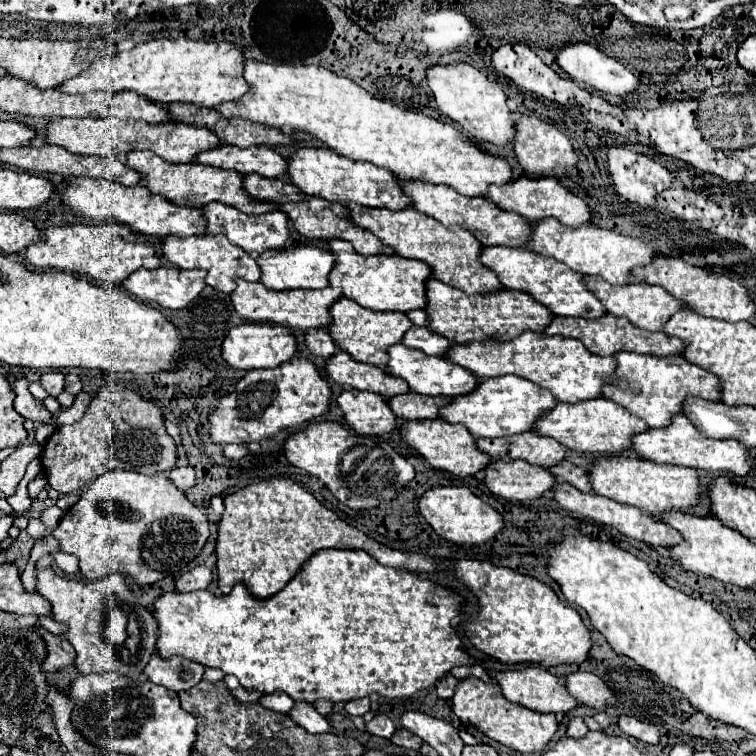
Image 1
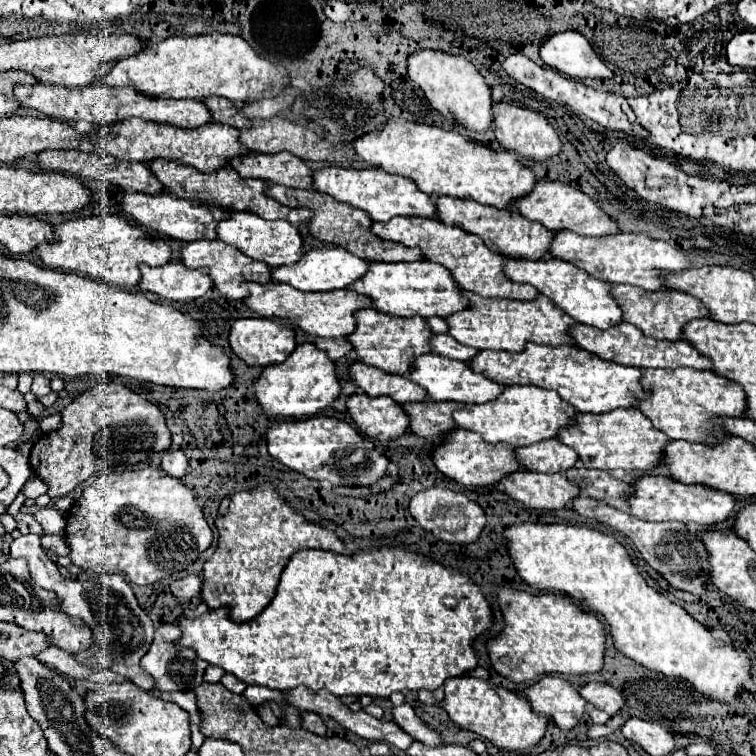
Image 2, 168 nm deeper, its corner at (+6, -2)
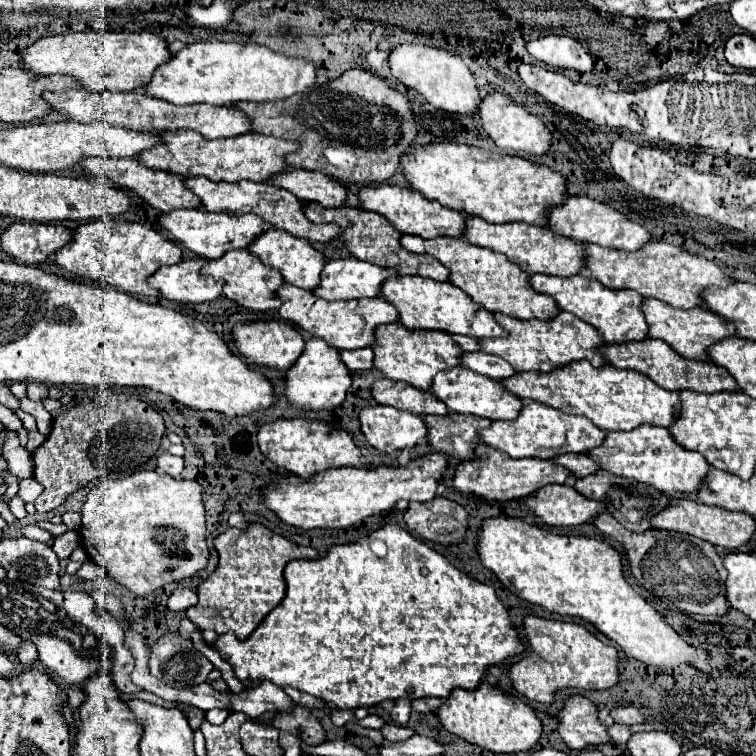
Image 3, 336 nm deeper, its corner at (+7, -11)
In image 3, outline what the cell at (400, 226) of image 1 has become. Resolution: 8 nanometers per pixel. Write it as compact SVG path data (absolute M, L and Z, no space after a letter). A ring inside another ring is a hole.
M402 235L400 245L412 253L424 253L438 259L444 267L450 269L448 281L460 287L478 305L486 307L492 313L502 311L518 319L544 319L544 321L560 313L560 309L556 307L556 301L552 301L548 295L536 293L528 283L528 275L500 253L492 253L490 249L472 245L464 239L452 239L452 237L424 239L420 235Z

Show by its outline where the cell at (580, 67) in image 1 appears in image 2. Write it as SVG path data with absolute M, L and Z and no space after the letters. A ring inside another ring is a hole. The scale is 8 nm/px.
M573 30L549 36L541 44L539 54L547 66L569 78L613 78L613 72L601 62L587 38Z

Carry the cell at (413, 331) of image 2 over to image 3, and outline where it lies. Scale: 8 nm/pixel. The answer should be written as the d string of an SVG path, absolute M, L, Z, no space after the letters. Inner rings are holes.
M400 323L390 325L378 325L374 333L374 367L386 377L394 381L406 381L416 389L428 391L432 385L432 379L438 371L446 371L456 367L462 355L462 349L448 337L448 333L442 331L412 331L402 327Z

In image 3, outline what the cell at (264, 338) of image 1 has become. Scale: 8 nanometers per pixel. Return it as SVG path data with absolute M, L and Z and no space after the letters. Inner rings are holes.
M286 321L238 323L238 325L234 325L232 335L234 335L234 343L238 347L238 353L244 357L244 361L248 365L260 365L260 367L278 369L278 371L290 369L304 349L302 335L296 331L296 327L292 327Z

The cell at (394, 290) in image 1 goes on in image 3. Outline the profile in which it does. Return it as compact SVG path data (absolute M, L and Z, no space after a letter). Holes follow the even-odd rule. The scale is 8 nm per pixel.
M404 275L396 279L386 279L380 285L380 297L384 297L388 303L392 303L398 311L398 323L402 323L408 329L438 329L444 333L460 333L474 339L482 337L502 337L506 331L496 323L494 315L474 303L460 287L444 281L434 281L426 277L416 275Z

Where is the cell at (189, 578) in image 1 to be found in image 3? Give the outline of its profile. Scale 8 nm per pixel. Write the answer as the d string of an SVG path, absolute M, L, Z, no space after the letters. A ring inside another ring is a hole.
M178 587L178 589L172 591L172 595L170 595L170 599L168 599L168 609L170 609L170 611L186 611L188 607L192 607L192 605L196 605L196 603L198 603L196 591Z

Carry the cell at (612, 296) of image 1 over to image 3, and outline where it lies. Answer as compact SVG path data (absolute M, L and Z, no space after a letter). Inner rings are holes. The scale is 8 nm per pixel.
M644 299L642 303L642 311L648 323L648 337L658 337L662 341L666 341L678 355L686 357L686 359L696 359L696 361L704 361L708 359L706 349L724 339L724 337L732 337L734 335L734 325L728 323L726 319L720 319L716 313L708 311L706 307L698 305L692 309L676 309L670 307L658 299Z

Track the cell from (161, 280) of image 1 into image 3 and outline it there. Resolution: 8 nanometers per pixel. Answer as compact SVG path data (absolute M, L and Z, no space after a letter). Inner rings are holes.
M184 259L182 263L160 267L148 277L148 285L160 291L160 297L176 303L204 303L222 295L222 281L200 275L204 259Z

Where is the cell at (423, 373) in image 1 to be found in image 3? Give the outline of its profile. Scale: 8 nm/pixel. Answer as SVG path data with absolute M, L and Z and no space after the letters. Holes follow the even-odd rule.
M460 365L454 367L452 371L440 371L436 375L436 379L432 381L430 393L436 395L454 413L470 413L470 415L486 417L490 421L516 419L520 409L522 409L522 399L508 393L498 381L488 379L484 375L478 375L474 371L468 371L466 367L460 367Z

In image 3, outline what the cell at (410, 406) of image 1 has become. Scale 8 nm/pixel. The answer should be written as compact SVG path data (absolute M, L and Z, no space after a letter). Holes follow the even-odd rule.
M424 415L424 423L428 427L428 443L436 453L448 455L458 461L466 461L474 457L474 447L480 441L478 431L488 427L488 419L476 419L476 415Z

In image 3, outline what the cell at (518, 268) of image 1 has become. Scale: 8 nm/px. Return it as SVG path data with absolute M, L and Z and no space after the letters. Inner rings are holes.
M532 275L530 285L538 293L552 297L562 311L568 311L568 313L580 317L582 321L590 323L592 327L596 327L606 343L626 343L626 341L646 339L648 325L640 311L642 297L636 291L614 291L614 289L604 287L596 279L582 277L582 275L572 275L572 277Z

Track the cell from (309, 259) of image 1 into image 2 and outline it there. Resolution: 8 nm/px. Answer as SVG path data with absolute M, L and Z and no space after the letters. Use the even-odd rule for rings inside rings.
M327 246L321 250L309 250L303 254L303 258L293 264L293 266L281 266L271 270L273 282L285 282L295 286L297 290L307 290L307 292L329 292L329 290L339 290L351 286L357 278L361 278L369 270L369 262L361 260L353 254L349 254L341 246Z

